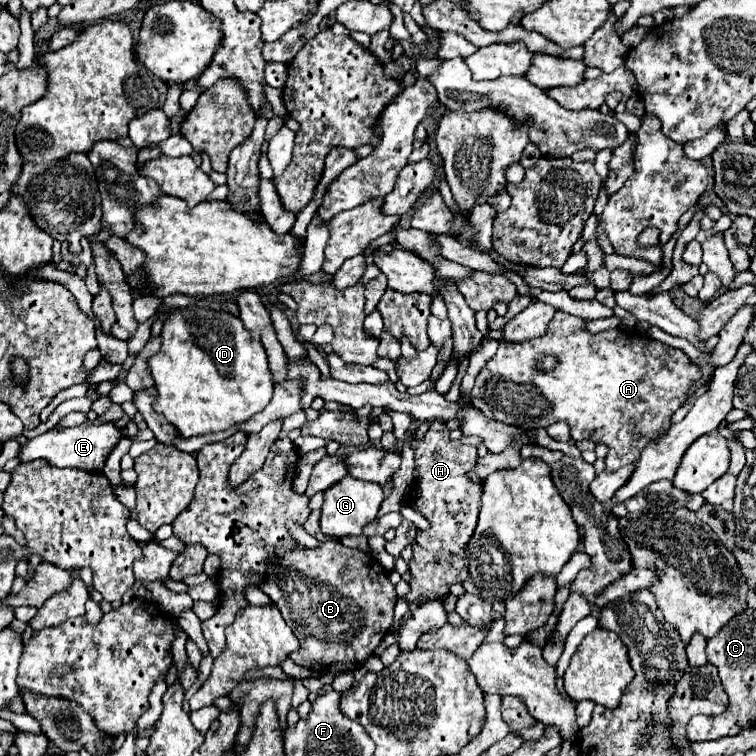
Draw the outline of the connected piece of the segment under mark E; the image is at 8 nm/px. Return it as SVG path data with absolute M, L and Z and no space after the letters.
M105 422L105 424L79 424L73 428L65 426L55 426L47 430L45 434L31 438L25 446L21 446L19 458L23 462L29 460L47 460L51 466L57 468L81 468L87 472L99 472L105 466L107 456L113 452L117 442L123 438L123 428L119 428L115 422Z

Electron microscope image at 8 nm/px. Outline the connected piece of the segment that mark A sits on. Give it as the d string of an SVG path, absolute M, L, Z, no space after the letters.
M557 310L555 316L553 316L553 320L551 320L551 324L549 324L549 328L547 328L547 336L541 336L541 338L535 338L535 340L527 340L527 342L521 342L521 344L507 344L507 342L501 342L499 344L497 354L485 364L485 368L479 372L479 376L475 380L471 402L487 418L499 420L503 424L511 424L511 426L517 426L517 428L531 430L531 428L547 428L553 422L565 422L565 424L569 424L571 436L577 442L579 440L593 440L595 444L605 444L609 448L605 470L607 472L615 472L615 470L619 470L619 468L623 468L627 464L635 464L639 460L639 454L645 448L645 444L651 444L651 440L659 440L659 436L663 436L663 432L667 432L667 428L671 426L673 412L685 402L687 392L691 390L691 384L695 384L695 380L699 380L699 366L693 364L683 350L669 348L663 342L657 342L653 338L647 338L647 336L643 336L639 332L625 332L623 328L605 330L605 332L599 332L599 334L593 336L593 334L589 334L583 328L583 322L577 316L571 316L571 314L565 314L565 312Z

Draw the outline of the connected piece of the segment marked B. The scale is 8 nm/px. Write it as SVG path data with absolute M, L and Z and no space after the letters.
M331 540L323 542L319 548L313 550L299 546L279 564L285 570L267 570L267 578L261 590L275 602L285 622L299 638L301 648L289 656L295 664L315 670L319 674L339 674L359 668L369 656L373 656L373 652L393 624L393 606L397 602L397 594L395 586L389 582L387 570L377 562L371 552L367 554L361 550L351 550L337 540Z

